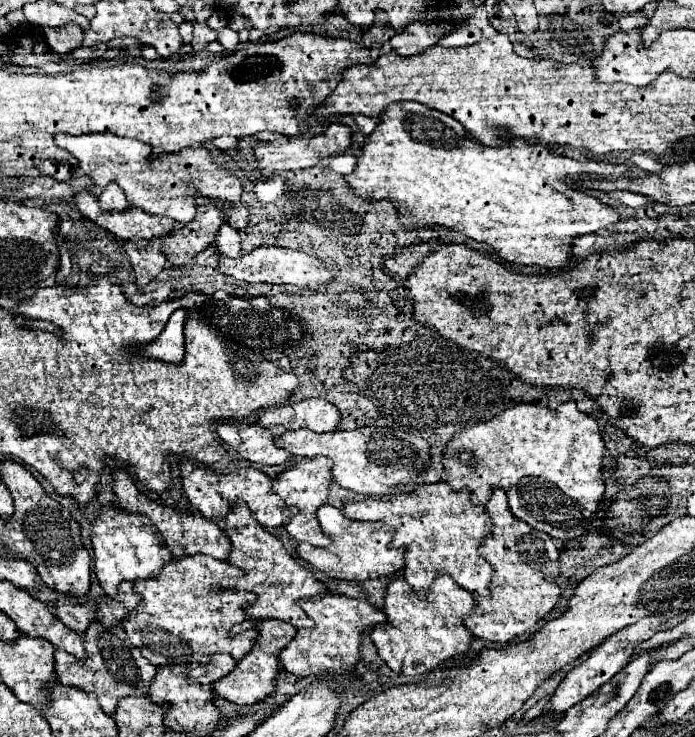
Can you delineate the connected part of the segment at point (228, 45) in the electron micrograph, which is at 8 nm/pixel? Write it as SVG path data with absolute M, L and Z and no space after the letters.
M225 27L219 31L219 43L227 49L233 51L235 49L235 31L231 27Z

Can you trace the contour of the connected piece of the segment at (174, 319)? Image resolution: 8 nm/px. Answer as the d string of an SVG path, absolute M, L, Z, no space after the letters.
M175 311L165 327L165 331L153 343L143 347L143 355L159 361L181 363L183 361L183 323L187 319L187 311Z

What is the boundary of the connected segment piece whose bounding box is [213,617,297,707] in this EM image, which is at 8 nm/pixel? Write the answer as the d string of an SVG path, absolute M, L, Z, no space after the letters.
M245 619L239 625L233 625L233 629L229 631L229 635L237 635L243 633L245 629L257 629L257 643L253 645L253 651L249 651L249 655L245 655L245 659L237 661L237 667L233 673L221 677L217 683L213 683L213 689L225 697L227 701L235 703L235 705L253 705L259 703L261 699L265 699L267 695L271 695L275 691L275 677L279 673L279 651L295 637L295 627L281 621L281 619Z

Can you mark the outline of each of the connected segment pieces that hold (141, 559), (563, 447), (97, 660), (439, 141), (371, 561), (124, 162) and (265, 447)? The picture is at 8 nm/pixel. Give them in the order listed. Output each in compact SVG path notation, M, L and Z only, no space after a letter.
M101 507L95 523L91 525L91 545L93 545L93 563L97 579L103 591L113 597L121 581L147 579L159 573L163 563L171 559L165 541L159 537L157 529L149 523L143 513L129 513L119 507Z
M573 401L561 403L557 409L541 407L537 403L519 403L493 419L481 421L469 429L457 431L443 449L445 481L453 491L463 487L485 505L491 499L491 485L501 485L509 497L509 505L515 517L527 521L535 529L543 529L557 541L571 541L585 535L585 529L593 521L593 513L599 507L605 485L601 481L601 461L607 455L599 425L589 415L581 413Z
M91 623L83 635L83 647L87 651L85 661L75 659L67 651L55 649L55 673L59 683L75 685L85 693L93 693L107 715L115 713L117 701L123 697L147 697L149 683L153 681L157 667L131 645L123 627L101 627L101 623Z
M401 101L401 103L391 103L383 115L379 117L379 123L375 127L375 131L371 133L369 141L363 145L361 149L361 155L357 157L357 165L353 169L353 173L345 175L345 181L349 183L349 187L353 187L355 195L361 197L363 201L391 201L397 209L399 209L399 221L401 225L409 227L409 229L419 229L421 225L423 227L431 227L431 225L441 225L441 227L447 227L447 229L453 229L453 231L459 231L463 235L467 235L469 239L473 241L479 241L479 243L487 243L503 261L509 261L509 263L519 263L519 265L539 265L539 267L547 267L547 269L561 269L561 267L567 267L569 263L569 247L571 247L571 241L573 237L577 235L583 235L583 233L595 233L599 231L601 227L607 227L611 223L617 223L619 221L619 213L609 207L609 205L603 205L597 197L589 197L585 195L583 191L575 189L573 187L573 181L577 181L577 177L583 177L583 175L597 175L597 177L621 177L621 175L629 175L629 169L623 167L623 165L611 165L611 163L605 163L605 161L575 161L575 159L569 159L569 157L563 157L563 155L557 155L553 153L551 149L547 147L541 147L539 143L531 145L529 141L521 141L521 139L511 139L511 141L505 141L501 147L485 147L481 143L477 143L473 137L467 135L467 131L461 127L461 123L457 123L453 117L441 113L441 111L435 111L435 109L429 109L421 103L415 103L415 101Z
M321 505L317 511L317 519L325 535L331 537L331 543L325 547L325 559L317 559L317 547L305 549L307 545L297 545L297 555L311 563L317 571L325 573L329 579L345 579L345 581L367 581L367 579L389 579L389 575L403 569L403 549L395 549L389 545L389 533L377 523L361 523L343 517L339 509L333 505Z
M93 133L93 135L55 135L57 147L69 151L77 161L85 175L91 177L93 185L103 189L111 181L117 181L125 191L129 205L141 207L149 215L171 217L179 223L189 223L195 215L195 195L187 195L185 191L201 193L207 199L217 199L221 203L229 203L227 221L235 229L243 229L247 225L249 211L241 205L241 181L225 167L215 167L209 159L209 151L205 149L185 149L179 155L161 155L151 159L151 147L127 137L117 137L109 133Z
M219 421L217 423L217 435L229 443L235 451L239 451L241 457L245 457L251 463L257 465L281 465L289 463L293 457L291 453L275 447L273 439L281 433L285 433L285 427L261 427L257 423L229 423L229 421Z

